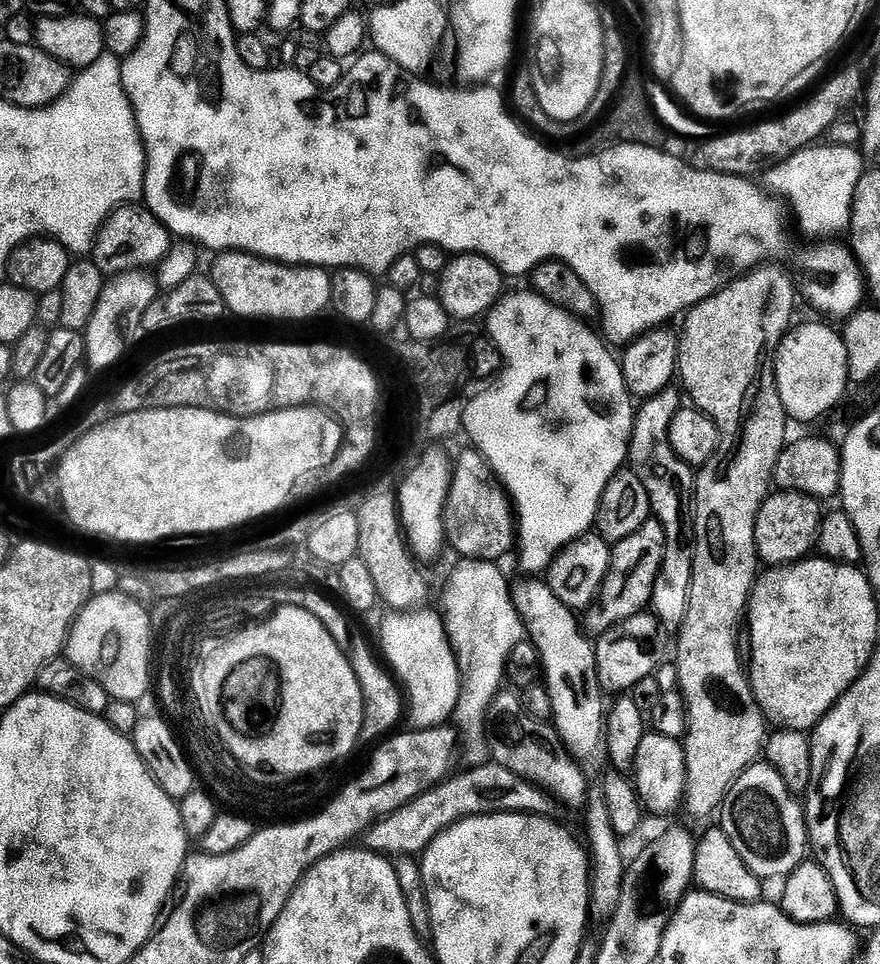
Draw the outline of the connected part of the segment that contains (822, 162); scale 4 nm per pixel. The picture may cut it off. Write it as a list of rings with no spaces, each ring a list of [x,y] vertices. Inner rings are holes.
[[[816,144],[795,152],[787,160],[761,173],[760,185],[769,195],[775,195],[790,202],[801,228],[819,234],[821,239],[832,240],[851,227],[852,207],[855,204],[859,185],[849,182],[846,186],[836,186],[832,174],[832,154],[826,152],[826,144]]]

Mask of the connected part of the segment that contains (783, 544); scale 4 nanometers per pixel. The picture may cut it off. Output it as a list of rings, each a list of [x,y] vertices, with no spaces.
[[[777,491],[769,495],[755,516],[756,554],[768,566],[798,564],[811,557],[822,533],[821,501],[800,492]]]

